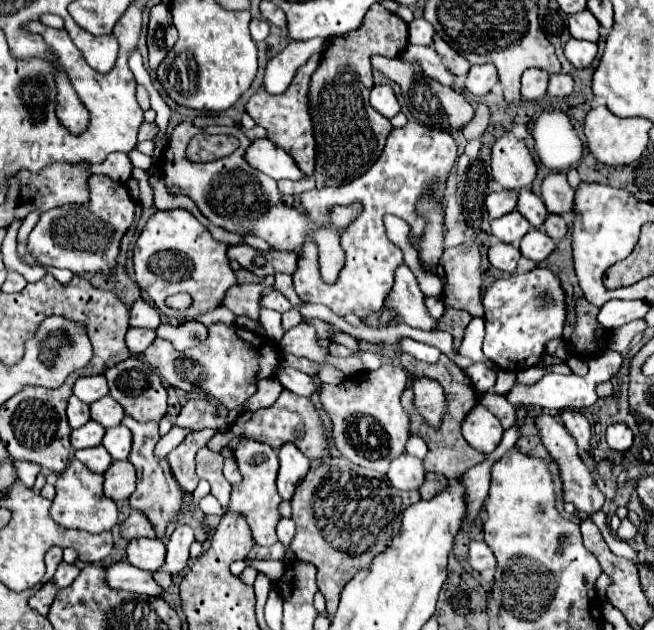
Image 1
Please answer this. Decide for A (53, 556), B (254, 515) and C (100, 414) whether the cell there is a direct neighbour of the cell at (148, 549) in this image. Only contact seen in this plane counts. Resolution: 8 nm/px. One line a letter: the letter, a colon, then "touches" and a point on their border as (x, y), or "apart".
A: apart
B: apart
C: apart

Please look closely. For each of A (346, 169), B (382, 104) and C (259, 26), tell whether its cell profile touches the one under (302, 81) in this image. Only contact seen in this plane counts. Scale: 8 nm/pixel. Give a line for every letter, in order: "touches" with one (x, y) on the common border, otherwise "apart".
A: touches (310, 116)
B: apart
C: apart

